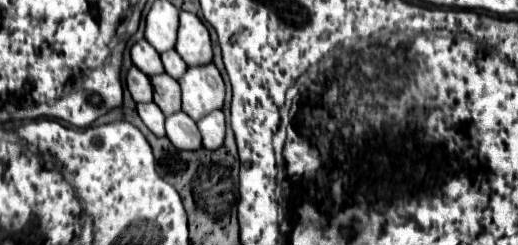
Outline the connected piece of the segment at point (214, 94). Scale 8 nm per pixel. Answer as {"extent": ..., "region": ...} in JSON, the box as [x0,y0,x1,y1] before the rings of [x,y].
{"extent":[179,62,225,122],"region":[[[213,62],[203,66],[189,66],[179,78],[183,110],[197,122],[211,110],[223,106],[225,84]]]}

